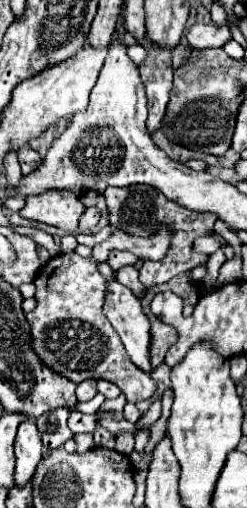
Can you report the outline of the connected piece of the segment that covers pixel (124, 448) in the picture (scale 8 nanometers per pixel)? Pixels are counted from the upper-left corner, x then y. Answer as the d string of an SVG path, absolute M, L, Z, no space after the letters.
M122 432L118 438L116 438L116 450L124 456L128 456L132 450L134 450L134 434L128 434L128 432Z

